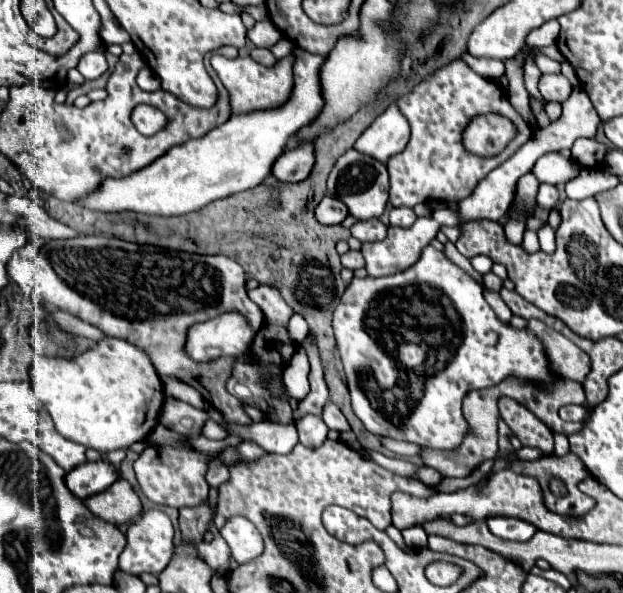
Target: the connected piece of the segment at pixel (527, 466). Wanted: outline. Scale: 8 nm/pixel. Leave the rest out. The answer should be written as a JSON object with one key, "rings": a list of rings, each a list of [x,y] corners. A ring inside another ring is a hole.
{"rings":[[[571,452],[563,457],[550,456],[534,461],[518,460],[512,466],[508,466],[508,470],[537,479],[542,488],[544,503],[548,508],[550,508],[552,500],[556,500],[556,497],[549,489],[551,478],[558,477],[566,485],[564,478],[568,474],[588,474],[588,477],[590,477],[590,473],[583,462]]]}

